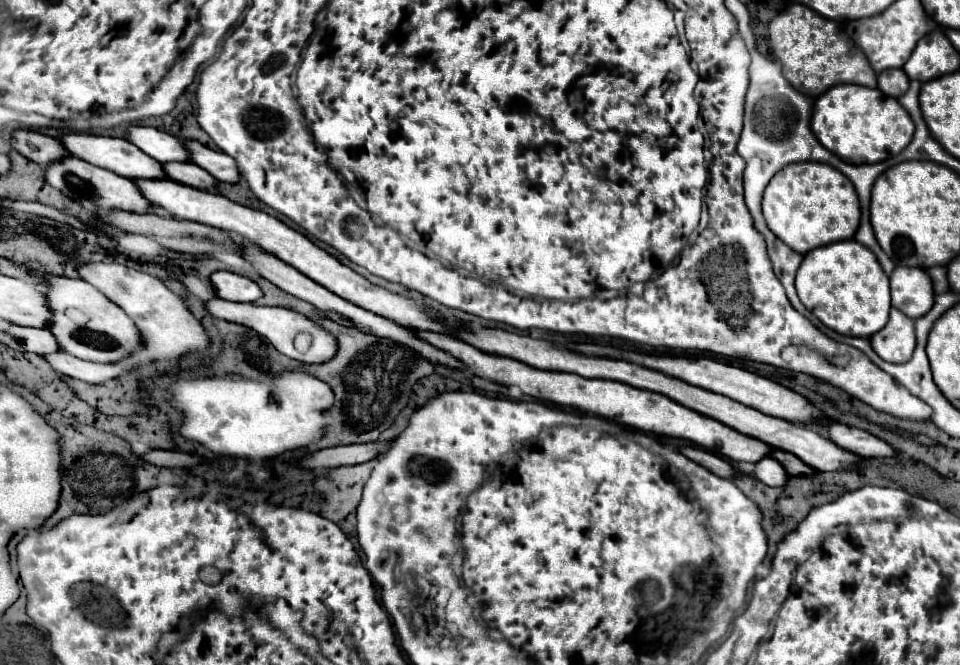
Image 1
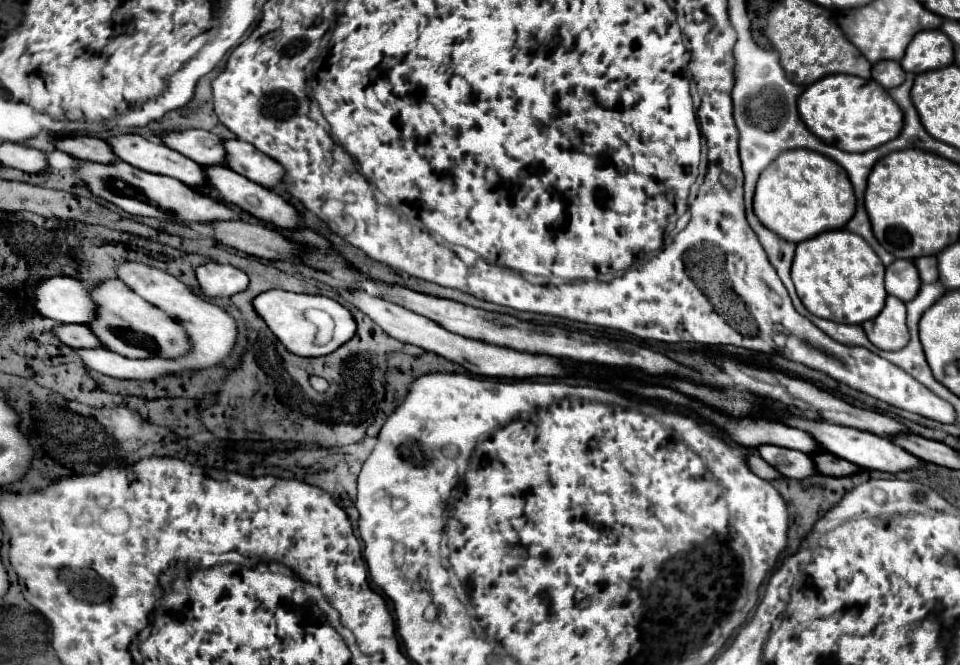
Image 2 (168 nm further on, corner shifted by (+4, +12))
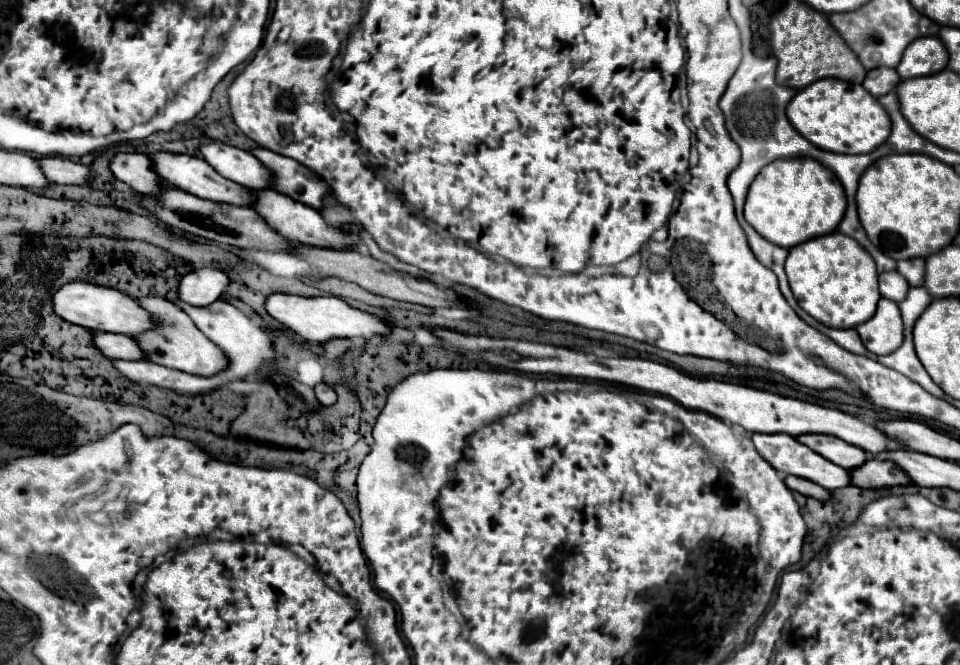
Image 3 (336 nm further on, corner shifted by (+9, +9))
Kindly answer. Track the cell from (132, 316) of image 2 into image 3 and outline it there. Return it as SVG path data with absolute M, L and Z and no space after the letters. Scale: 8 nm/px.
M145 297L137 301L141 301L145 309L153 309L157 317L165 317L165 321L169 321L165 329L157 329L157 333L145 333L145 337L137 337L137 341L141 341L141 349L149 353L147 361L153 361L153 363L177 369L177 371L185 371L191 375L201 375L201 377L211 377L229 367L229 359L223 353L223 349L217 347L209 337L205 337L183 309L179 309L177 305L161 297Z

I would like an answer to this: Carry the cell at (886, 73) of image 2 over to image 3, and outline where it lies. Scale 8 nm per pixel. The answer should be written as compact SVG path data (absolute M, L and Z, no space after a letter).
M877 67L877 69L867 73L867 77L863 81L863 87L873 97L881 97L881 95L887 95L889 91L893 91L899 81L901 81L901 77L897 75L895 69L891 69L891 67Z

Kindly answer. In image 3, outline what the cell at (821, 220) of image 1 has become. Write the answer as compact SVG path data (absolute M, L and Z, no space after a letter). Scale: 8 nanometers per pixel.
M777 159L763 167L749 187L745 201L747 223L767 241L793 247L801 241L831 233L845 213L845 193L837 177L815 159Z

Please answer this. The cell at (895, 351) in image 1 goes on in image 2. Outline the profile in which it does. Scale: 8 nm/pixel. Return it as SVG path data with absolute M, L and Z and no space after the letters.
M894 296L886 298L884 310L874 320L862 324L866 336L880 350L900 350L908 342L906 326L906 304Z

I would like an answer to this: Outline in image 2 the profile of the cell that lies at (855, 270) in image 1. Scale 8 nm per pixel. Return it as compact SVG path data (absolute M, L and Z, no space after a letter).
M830 230L800 242L792 264L792 282L802 304L814 316L842 324L862 324L876 318L886 300L880 258L858 234L848 230Z

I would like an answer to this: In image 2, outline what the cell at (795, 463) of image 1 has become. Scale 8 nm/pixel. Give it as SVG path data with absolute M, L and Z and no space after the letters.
M822 452L822 454L812 454L812 460L816 464L816 470L820 474L826 474L826 476L846 476L846 474L854 474L858 472L860 468L852 466L850 462L846 460L840 460L828 452Z

